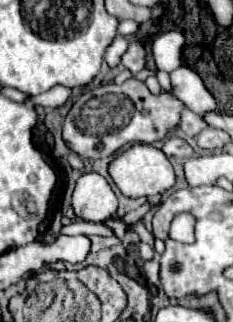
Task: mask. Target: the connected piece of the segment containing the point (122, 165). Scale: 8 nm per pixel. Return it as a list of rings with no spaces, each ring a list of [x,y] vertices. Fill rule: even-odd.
[[[132,145],[128,151],[124,151],[118,159],[114,159],[110,163],[110,177],[114,179],[114,183],[118,185],[118,189],[126,195],[126,197],[148,197],[148,195],[160,195],[166,193],[168,189],[174,187],[174,169],[172,163],[168,161],[168,157],[152,147],[152,145]]]

